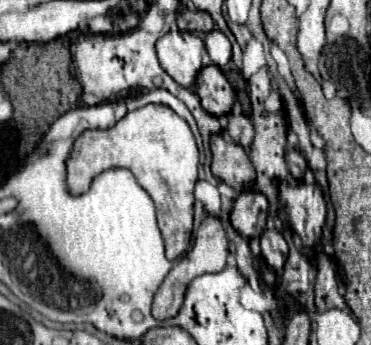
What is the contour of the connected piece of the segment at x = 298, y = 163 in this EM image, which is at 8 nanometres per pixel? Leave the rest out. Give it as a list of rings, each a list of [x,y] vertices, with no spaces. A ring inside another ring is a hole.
[[[290,150],[290,152],[286,152],[286,162],[288,162],[292,178],[298,180],[298,182],[302,182],[304,180],[304,172],[308,170],[306,158],[298,150]]]

